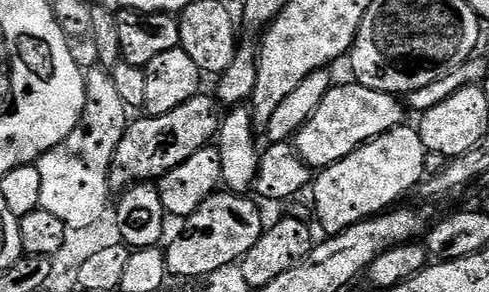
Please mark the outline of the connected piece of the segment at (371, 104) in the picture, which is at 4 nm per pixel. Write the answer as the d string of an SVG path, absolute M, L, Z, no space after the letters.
M358 84L351 86L332 85L331 91L317 104L317 112L300 128L293 139L295 151L301 160L312 168L326 168L349 156L358 146L404 125L403 106L394 94L377 92Z

